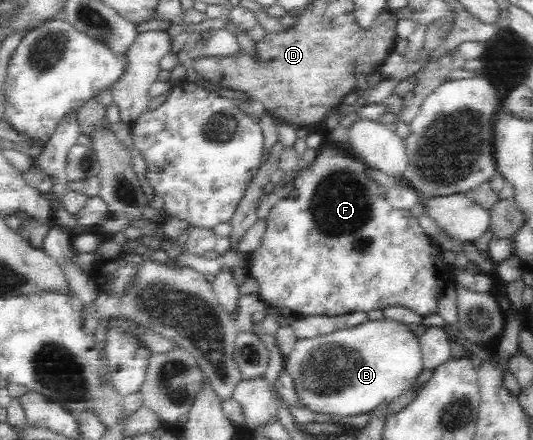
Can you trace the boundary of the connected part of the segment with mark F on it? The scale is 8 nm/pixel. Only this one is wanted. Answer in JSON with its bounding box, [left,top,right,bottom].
[247,143,452,317]

